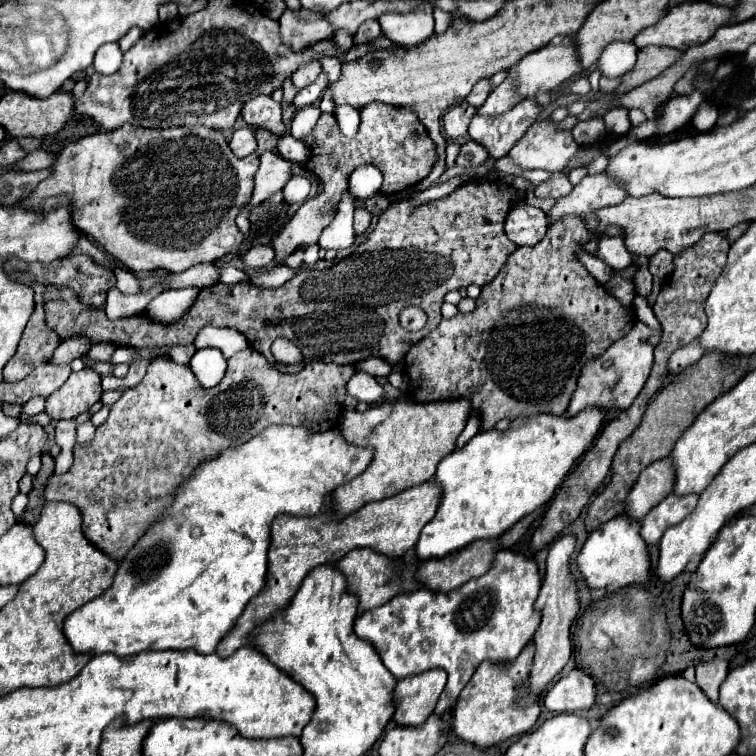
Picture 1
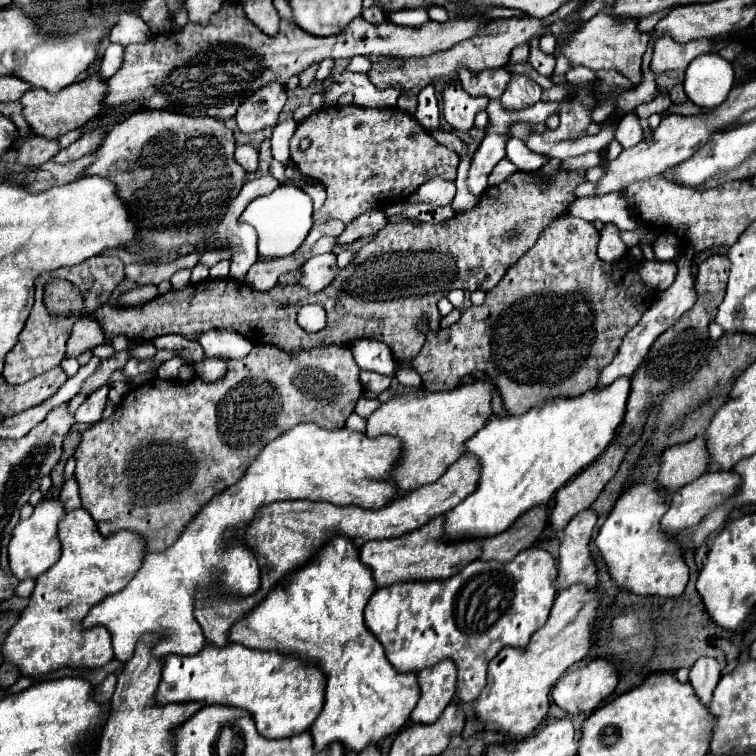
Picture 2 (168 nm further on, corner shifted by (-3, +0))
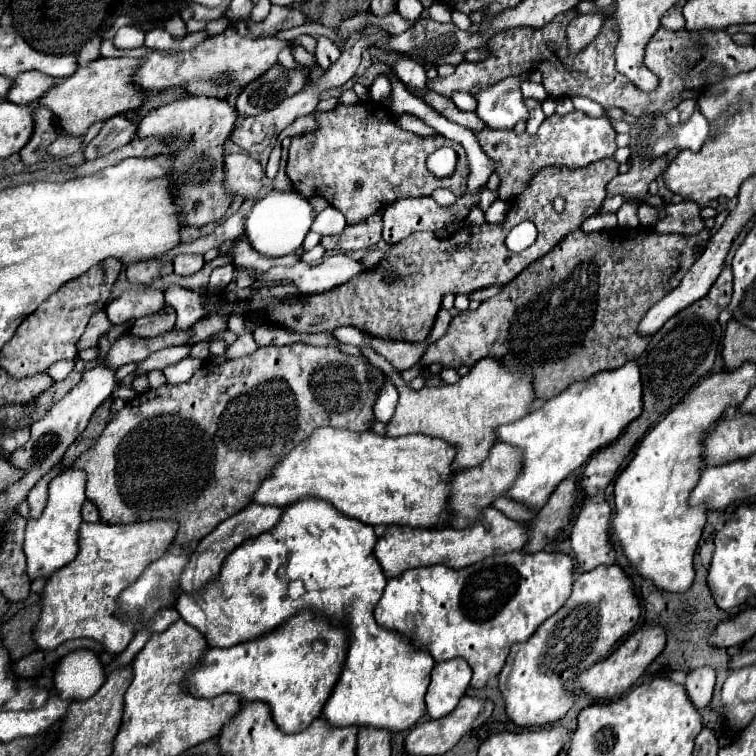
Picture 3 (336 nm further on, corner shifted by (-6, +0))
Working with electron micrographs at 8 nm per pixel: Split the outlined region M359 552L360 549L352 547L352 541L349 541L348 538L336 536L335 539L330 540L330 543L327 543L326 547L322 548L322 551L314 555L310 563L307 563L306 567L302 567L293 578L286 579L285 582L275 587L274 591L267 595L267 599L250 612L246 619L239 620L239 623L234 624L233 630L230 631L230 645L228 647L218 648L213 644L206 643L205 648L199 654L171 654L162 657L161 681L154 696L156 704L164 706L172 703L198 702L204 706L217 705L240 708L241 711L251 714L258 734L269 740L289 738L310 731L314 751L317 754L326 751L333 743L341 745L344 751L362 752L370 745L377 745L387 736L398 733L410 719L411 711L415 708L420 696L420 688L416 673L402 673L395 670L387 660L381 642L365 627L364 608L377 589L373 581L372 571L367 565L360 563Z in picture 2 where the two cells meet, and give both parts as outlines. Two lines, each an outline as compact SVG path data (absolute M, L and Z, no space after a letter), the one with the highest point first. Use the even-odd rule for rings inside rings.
M336 536L335 539L331 539L330 543L327 543L326 547L322 548L322 551L314 555L310 563L306 564L306 567L302 567L293 578L286 579L285 582L275 587L274 591L270 592L270 595L267 595L267 599L263 600L263 603L260 603L254 611L250 612L250 615L247 615L246 619L239 620L239 623L234 624L233 630L230 631L230 641L234 643L243 644L247 648L257 649L259 651L274 651L280 655L296 656L296 659L304 660L304 663L312 664L320 672L323 672L324 679L326 679L324 704L319 716L310 727L314 751L317 754L326 751L333 743L341 745L344 751L362 752L365 748L370 747L370 745L377 745L378 742L387 738L387 736L395 735L404 727L408 719L410 719L411 711L415 708L420 696L416 673L402 673L395 670L389 660L387 660L381 642L365 627L364 608L377 589L373 581L372 571L367 565L360 563L359 552L360 549L352 547L352 541L349 541L348 538Z
M230 641L228 647L218 648L206 643L202 652L195 655L171 654L162 657L161 681L154 700L159 706L172 703L198 702L204 706L230 706L249 712L257 732L263 738L277 740L310 731L324 704L326 679L312 664L296 656L280 655L274 651L259 651Z

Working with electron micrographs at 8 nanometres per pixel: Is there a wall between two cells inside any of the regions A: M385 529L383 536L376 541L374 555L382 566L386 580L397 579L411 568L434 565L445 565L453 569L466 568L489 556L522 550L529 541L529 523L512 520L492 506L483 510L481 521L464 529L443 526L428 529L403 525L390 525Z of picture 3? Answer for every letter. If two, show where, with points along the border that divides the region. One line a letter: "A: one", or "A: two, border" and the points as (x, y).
A: one

